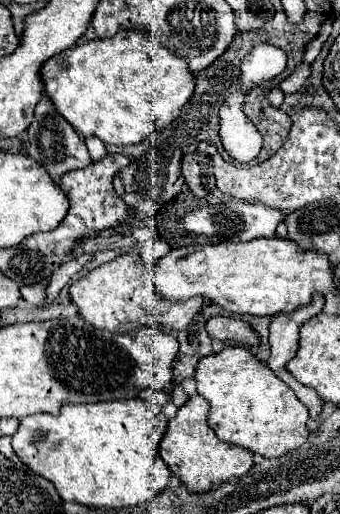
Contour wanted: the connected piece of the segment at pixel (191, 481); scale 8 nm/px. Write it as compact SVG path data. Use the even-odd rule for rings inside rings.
M200 395L190 397L178 409L178 415L168 423L166 435L160 441L160 455L164 463L170 473L178 477L186 489L190 489L190 493L206 493L212 487L226 483L230 477L242 477L252 467L252 453L218 441L216 433L206 423L206 413L206 399Z

